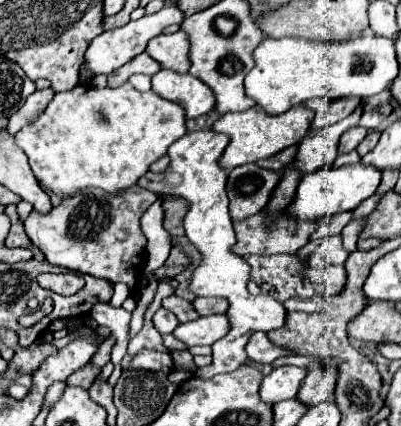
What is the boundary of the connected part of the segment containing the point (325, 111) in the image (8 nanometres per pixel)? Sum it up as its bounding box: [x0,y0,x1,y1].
[305,97,361,131]

